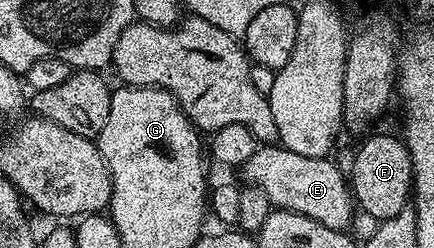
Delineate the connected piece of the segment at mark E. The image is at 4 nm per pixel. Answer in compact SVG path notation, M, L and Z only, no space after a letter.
M273 143L256 147L253 158L242 164L242 172L248 185L265 190L276 209L308 216L313 222L321 222L321 226L329 226L329 230L342 232L350 229L353 197L349 180L344 169L342 172L331 158L293 154L293 150Z

